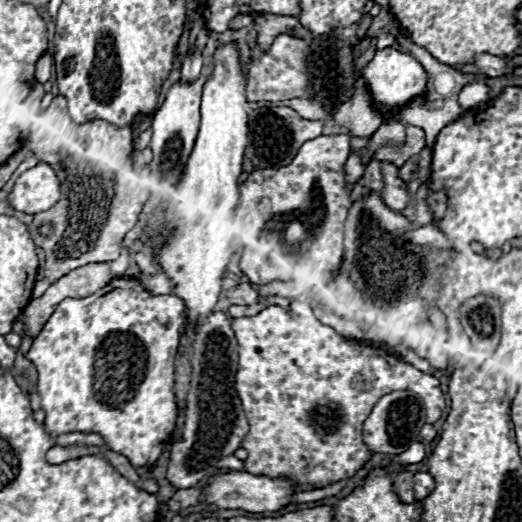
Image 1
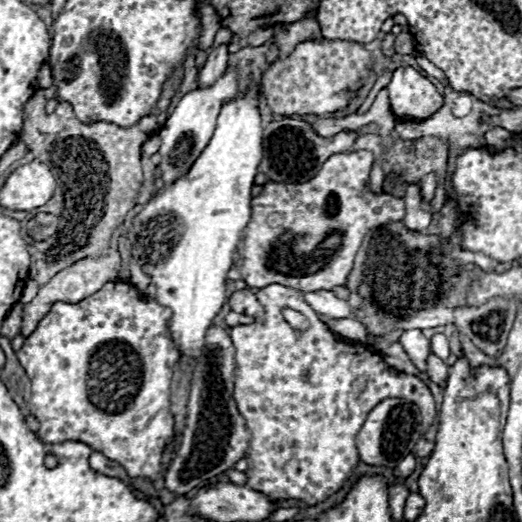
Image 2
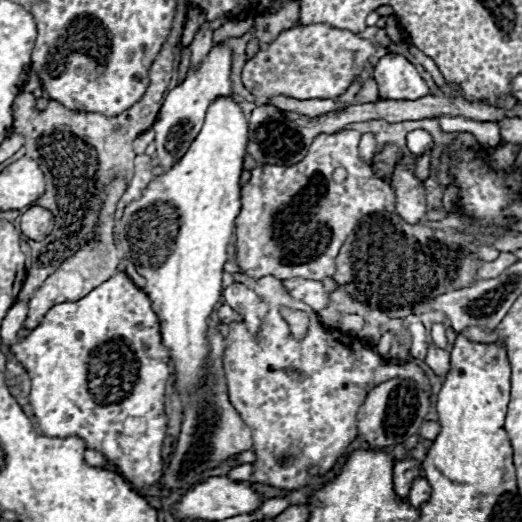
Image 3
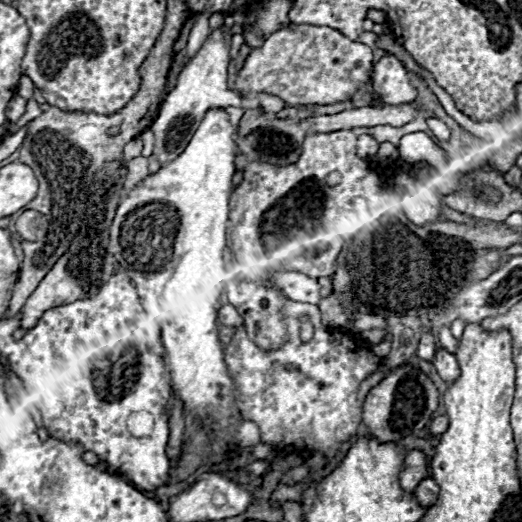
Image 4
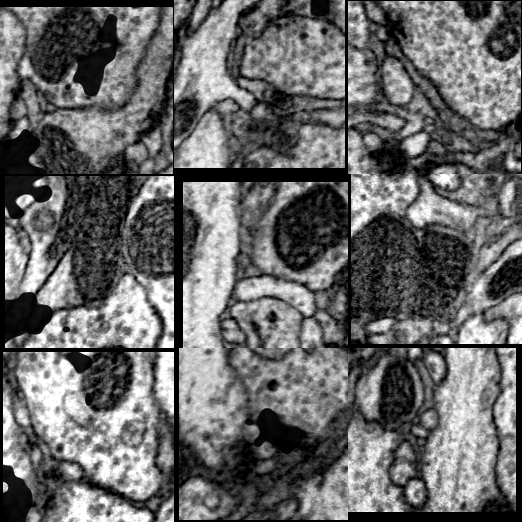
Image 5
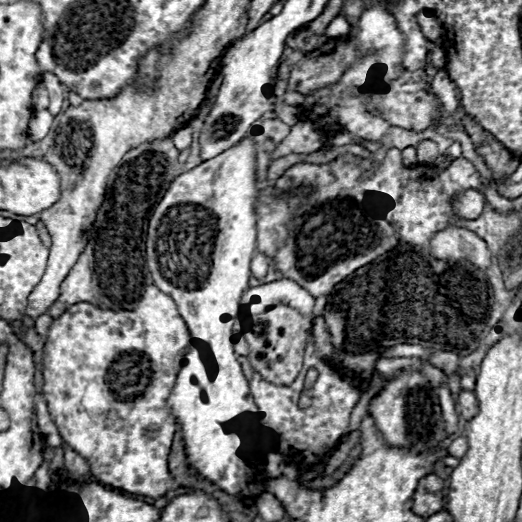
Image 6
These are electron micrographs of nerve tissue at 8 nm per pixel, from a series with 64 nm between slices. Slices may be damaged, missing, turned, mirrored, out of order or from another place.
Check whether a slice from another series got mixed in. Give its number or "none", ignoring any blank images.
none

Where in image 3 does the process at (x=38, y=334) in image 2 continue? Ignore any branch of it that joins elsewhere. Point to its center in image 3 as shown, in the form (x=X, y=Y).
(x=94, y=363)

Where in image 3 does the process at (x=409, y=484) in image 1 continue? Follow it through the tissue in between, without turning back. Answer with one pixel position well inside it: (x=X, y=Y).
(x=404, y=472)

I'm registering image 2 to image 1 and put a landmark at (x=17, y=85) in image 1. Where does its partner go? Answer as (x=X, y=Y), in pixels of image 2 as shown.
(x=20, y=87)

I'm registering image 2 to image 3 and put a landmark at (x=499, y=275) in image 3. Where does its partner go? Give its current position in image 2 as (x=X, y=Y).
(x=507, y=291)

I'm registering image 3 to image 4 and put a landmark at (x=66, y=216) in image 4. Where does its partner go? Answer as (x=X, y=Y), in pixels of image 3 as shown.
(x=71, y=213)

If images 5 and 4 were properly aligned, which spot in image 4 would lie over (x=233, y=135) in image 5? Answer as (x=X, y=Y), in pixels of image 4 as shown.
(x=232, y=143)

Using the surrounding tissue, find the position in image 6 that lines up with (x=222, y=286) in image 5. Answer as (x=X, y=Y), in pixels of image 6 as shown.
(x=238, y=295)

